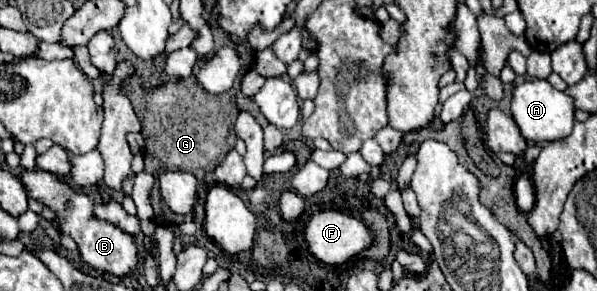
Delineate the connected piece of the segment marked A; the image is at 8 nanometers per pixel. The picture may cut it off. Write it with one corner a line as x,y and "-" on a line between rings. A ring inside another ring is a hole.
525,80
515,86
511,96
511,114
523,138
529,142
552,142
565,138
573,130
573,98
553,88
547,80

